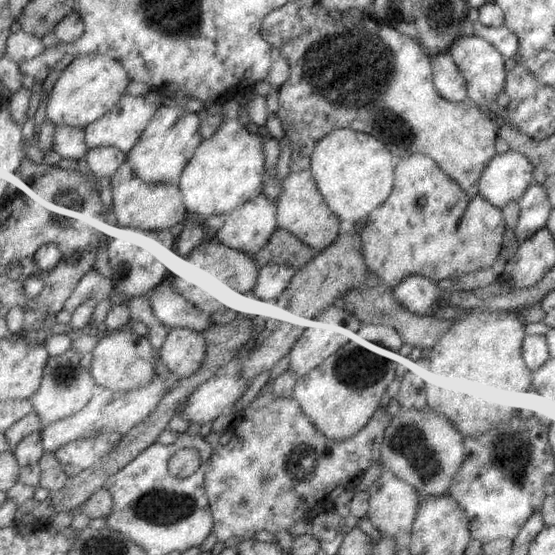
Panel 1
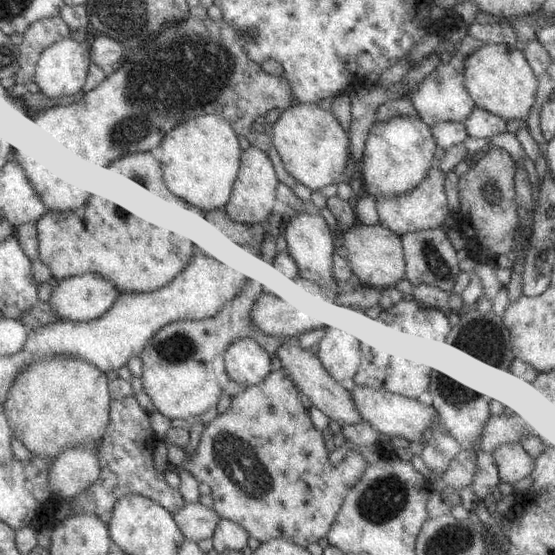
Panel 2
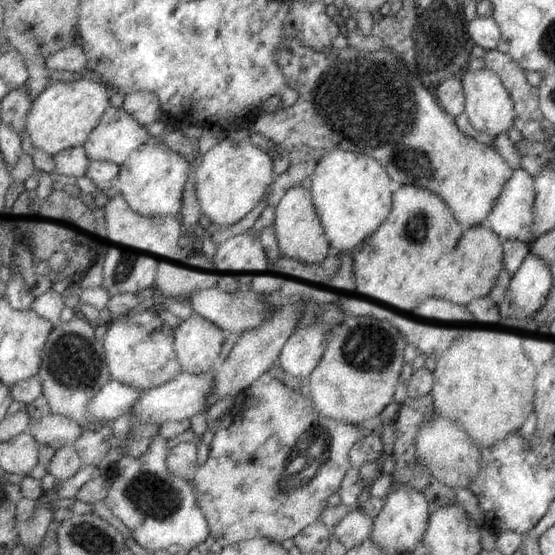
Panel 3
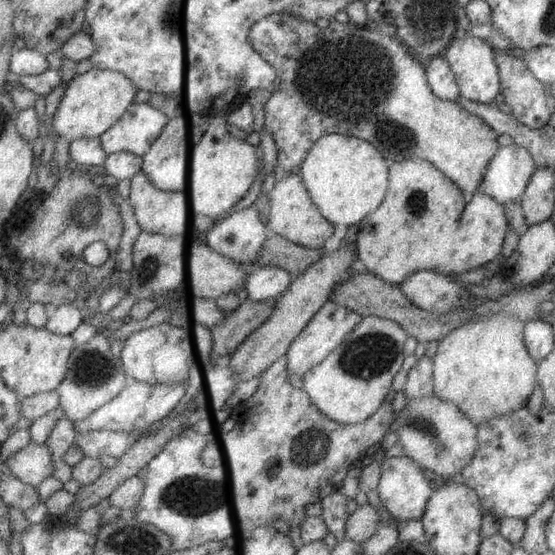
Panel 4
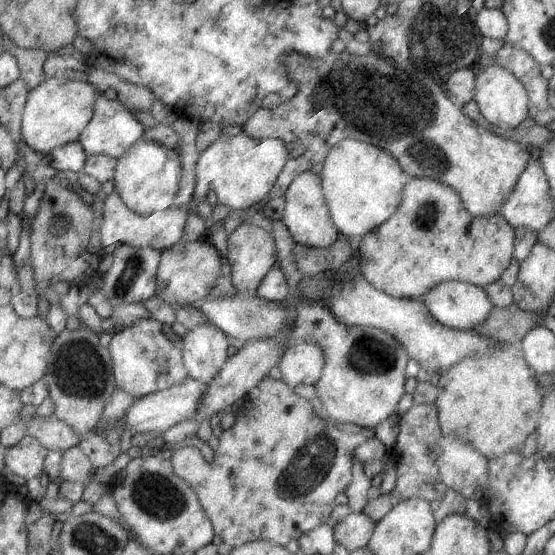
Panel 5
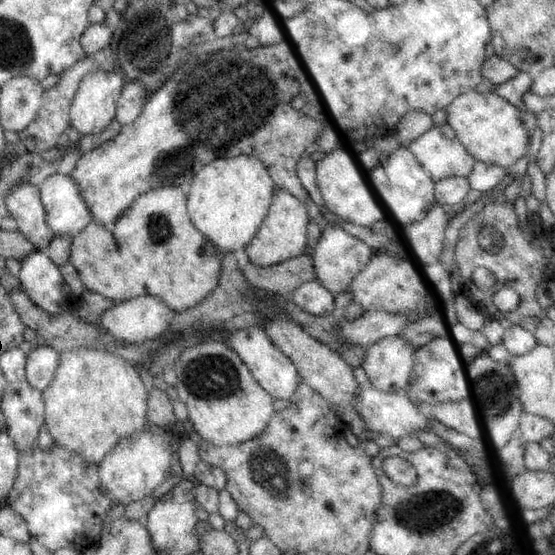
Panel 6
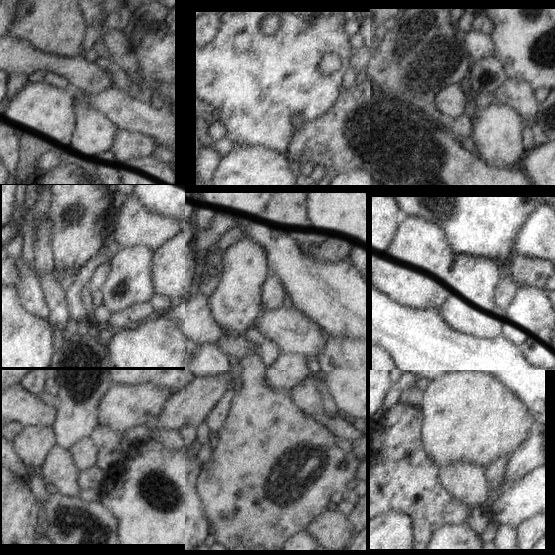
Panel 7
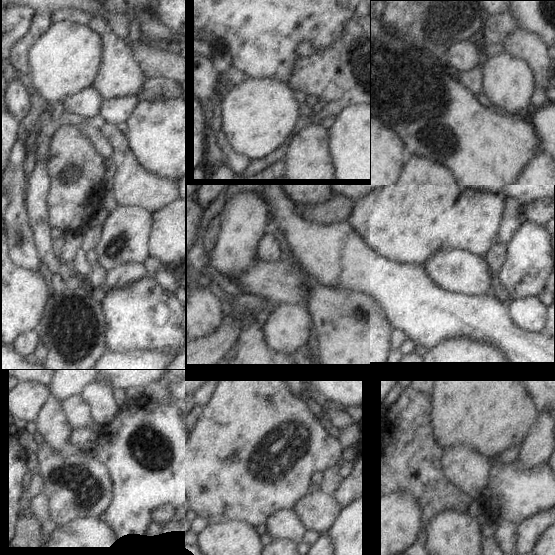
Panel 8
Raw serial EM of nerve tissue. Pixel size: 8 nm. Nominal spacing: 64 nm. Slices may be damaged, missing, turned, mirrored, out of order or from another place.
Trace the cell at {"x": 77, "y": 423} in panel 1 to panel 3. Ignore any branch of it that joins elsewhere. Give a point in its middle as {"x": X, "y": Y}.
{"x": 117, "y": 398}

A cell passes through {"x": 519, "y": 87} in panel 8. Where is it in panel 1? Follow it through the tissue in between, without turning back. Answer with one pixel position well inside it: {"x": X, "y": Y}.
{"x": 483, "y": 67}

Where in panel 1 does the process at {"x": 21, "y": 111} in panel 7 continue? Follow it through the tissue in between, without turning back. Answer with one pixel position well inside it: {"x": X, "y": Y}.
{"x": 90, "y": 86}

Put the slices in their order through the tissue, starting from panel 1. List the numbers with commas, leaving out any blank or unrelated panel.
1, 4, 6, 3, 5, 2, 8, 7

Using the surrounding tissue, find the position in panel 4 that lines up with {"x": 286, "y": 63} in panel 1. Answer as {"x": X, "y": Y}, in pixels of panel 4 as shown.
{"x": 272, "y": 70}

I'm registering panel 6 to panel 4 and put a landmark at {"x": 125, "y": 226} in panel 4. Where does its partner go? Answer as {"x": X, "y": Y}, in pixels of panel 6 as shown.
{"x": 452, "y": 253}

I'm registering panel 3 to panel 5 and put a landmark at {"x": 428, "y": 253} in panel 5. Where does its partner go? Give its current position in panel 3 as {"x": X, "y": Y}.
{"x": 418, "y": 270}

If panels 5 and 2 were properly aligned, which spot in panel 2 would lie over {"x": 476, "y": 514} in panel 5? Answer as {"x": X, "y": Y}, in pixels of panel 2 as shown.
{"x": 66, "y": 507}

